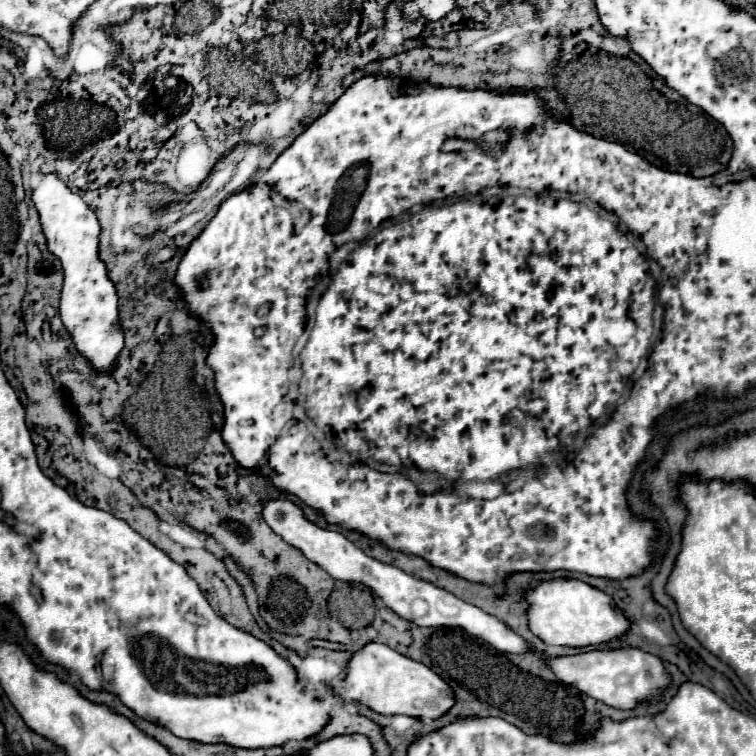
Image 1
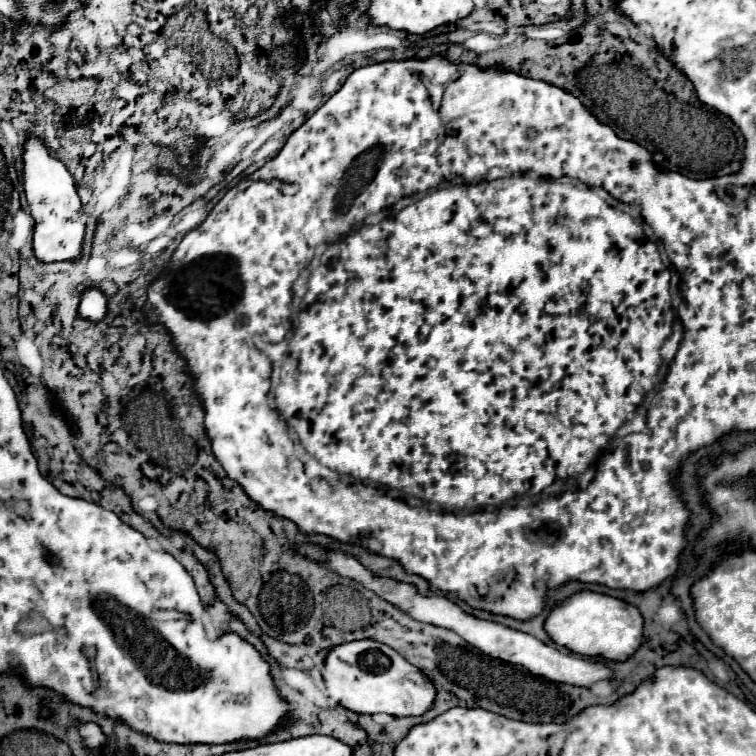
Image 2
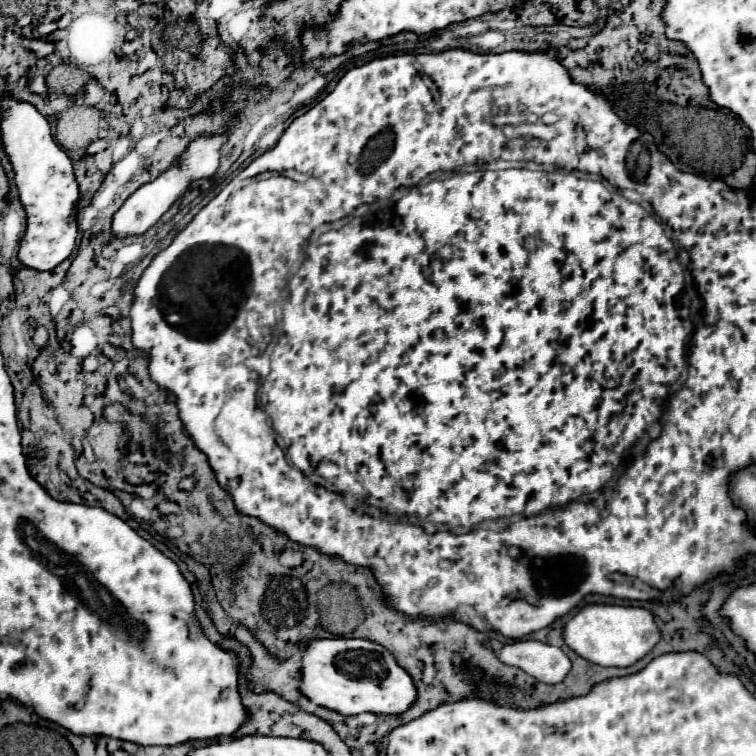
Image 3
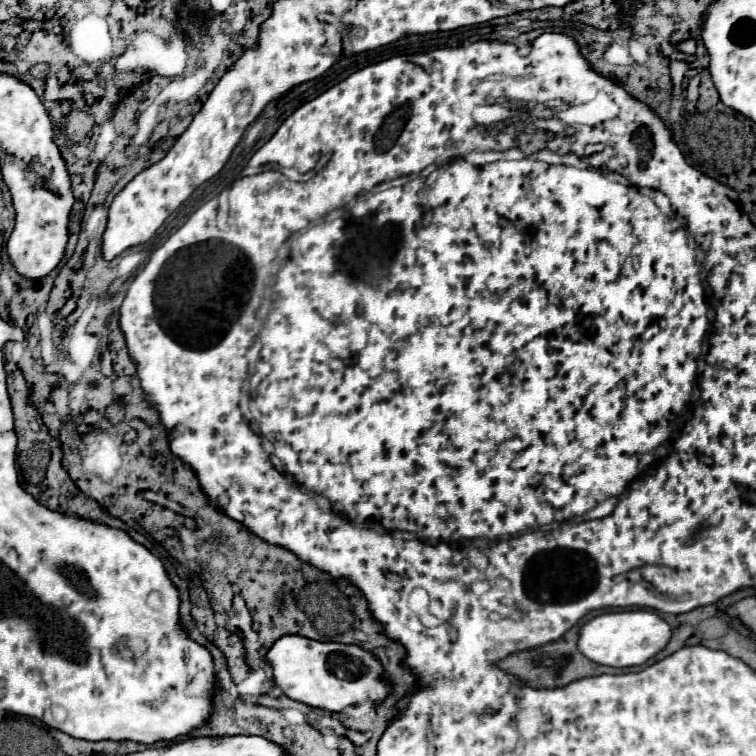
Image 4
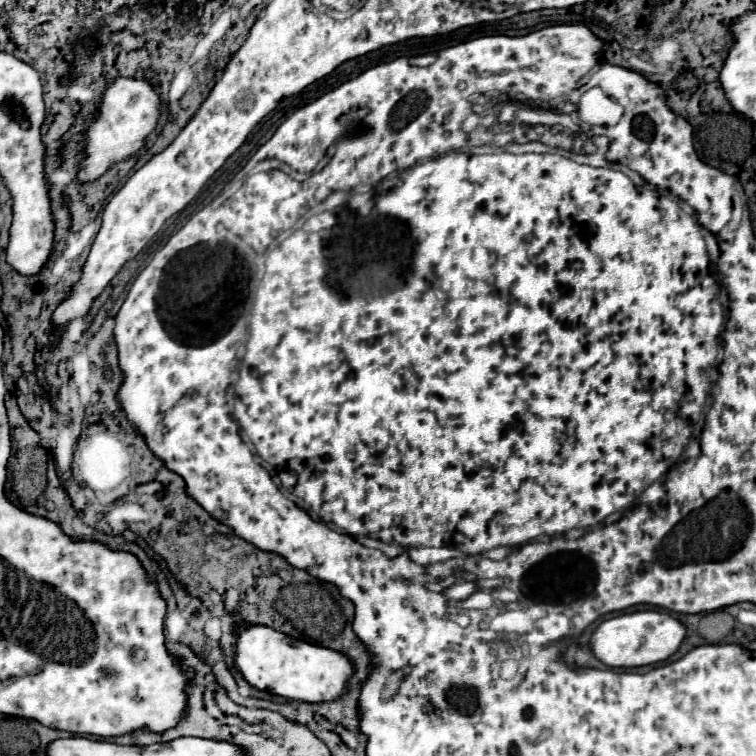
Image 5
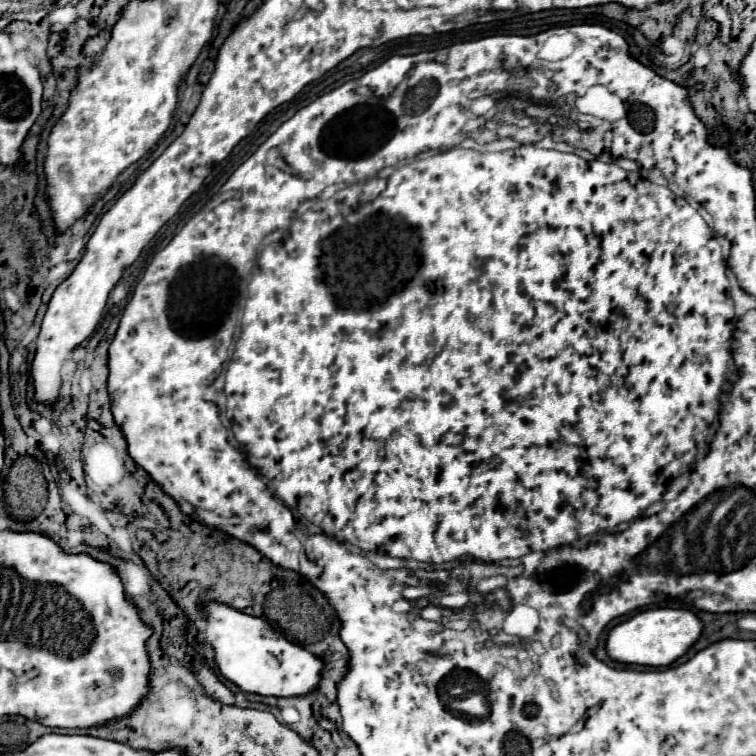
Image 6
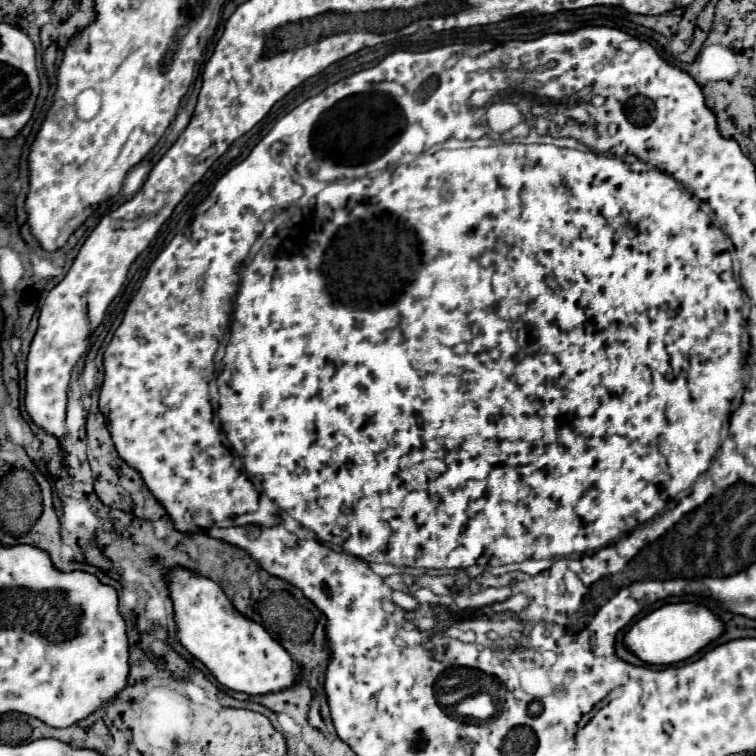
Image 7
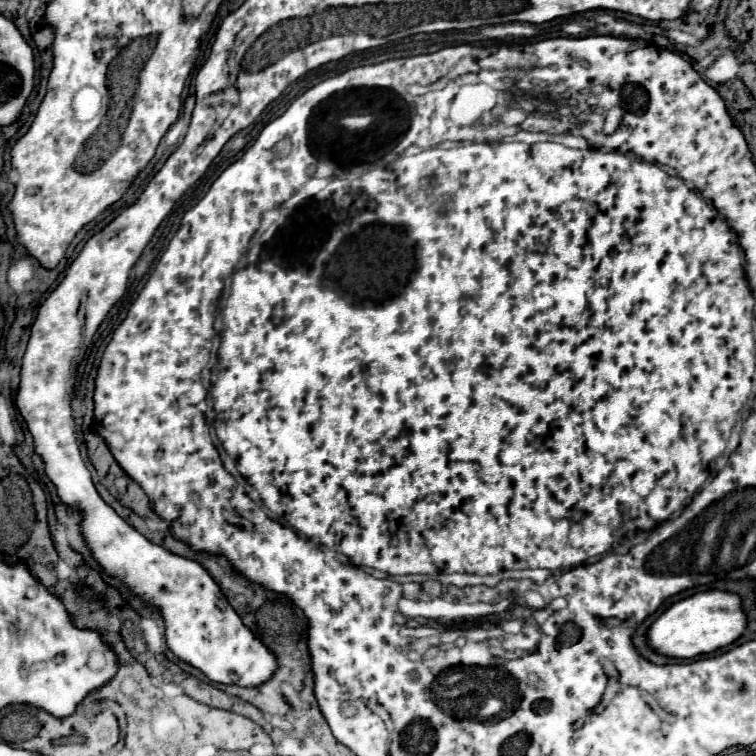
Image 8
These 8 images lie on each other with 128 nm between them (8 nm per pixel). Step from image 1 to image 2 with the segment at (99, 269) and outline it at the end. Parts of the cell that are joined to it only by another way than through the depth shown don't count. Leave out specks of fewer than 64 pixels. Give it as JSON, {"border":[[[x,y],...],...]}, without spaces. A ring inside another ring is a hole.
{"border":[[[28,138],[24,144],[24,192],[34,216],[34,254],[42,262],[54,260],[78,260],[82,256],[84,234],[88,214],[82,208],[80,196],[74,186],[74,178],[64,168],[64,164],[50,156],[42,140]],[[88,286],[84,288],[80,296],[80,306],[78,306],[78,316],[88,322],[102,322],[108,316],[108,296],[96,288]]]}

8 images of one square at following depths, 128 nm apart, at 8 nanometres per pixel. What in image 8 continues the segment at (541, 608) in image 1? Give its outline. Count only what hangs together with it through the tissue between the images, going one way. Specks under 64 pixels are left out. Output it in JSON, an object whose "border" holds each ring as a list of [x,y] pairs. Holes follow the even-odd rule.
{"border":[[[720,590],[698,592],[664,610],[646,630],[646,640],[656,654],[670,658],[694,658],[724,648],[740,638],[746,628],[746,616],[740,608],[740,596]]]}

